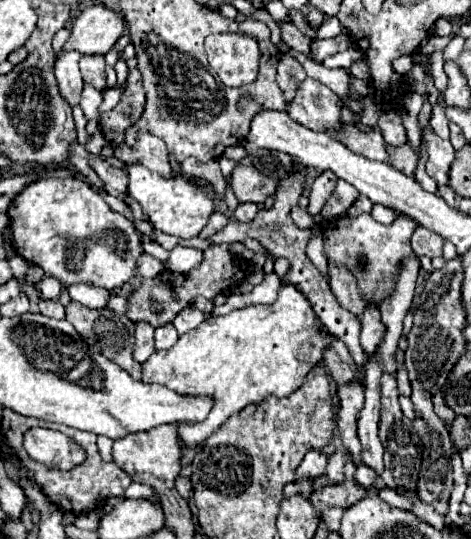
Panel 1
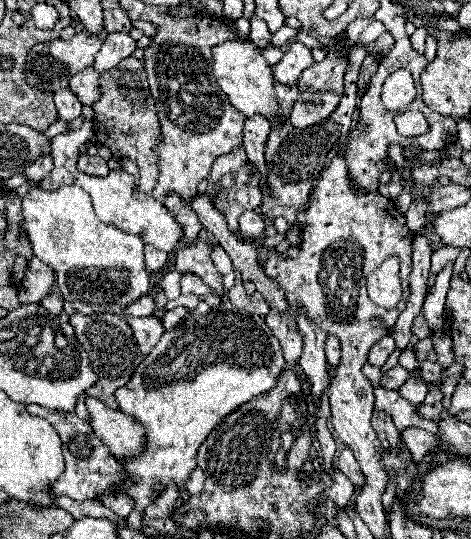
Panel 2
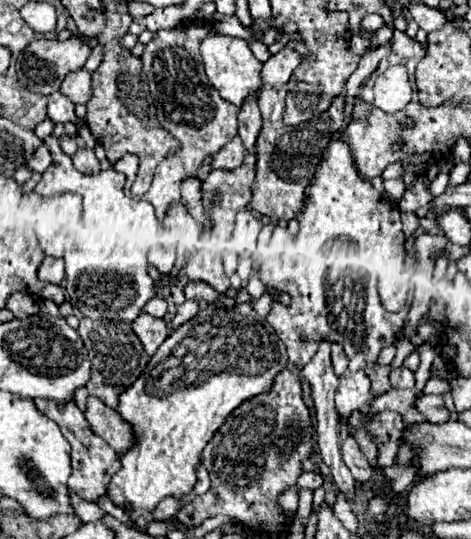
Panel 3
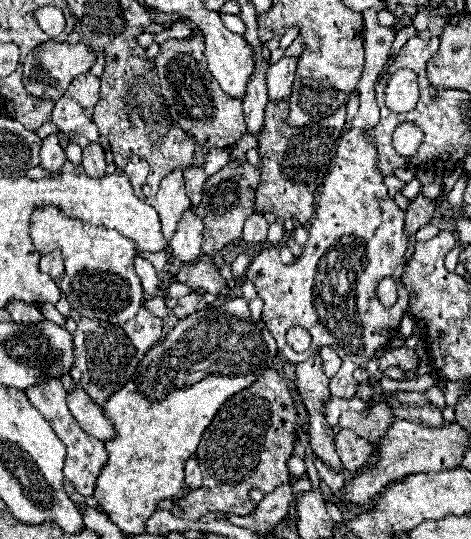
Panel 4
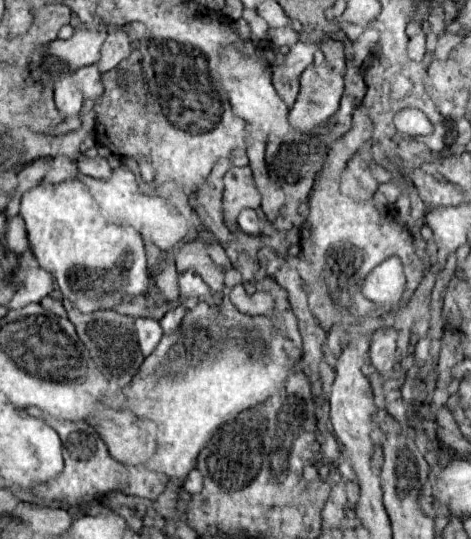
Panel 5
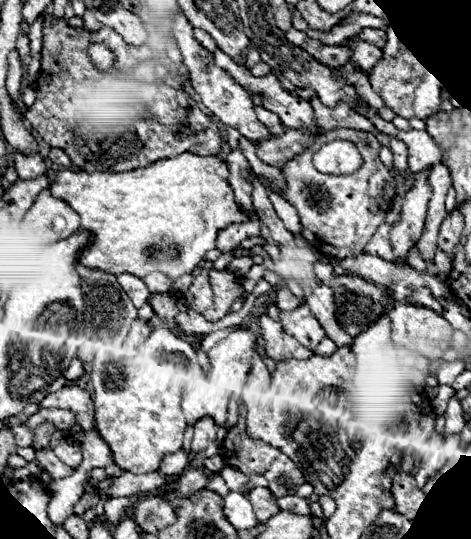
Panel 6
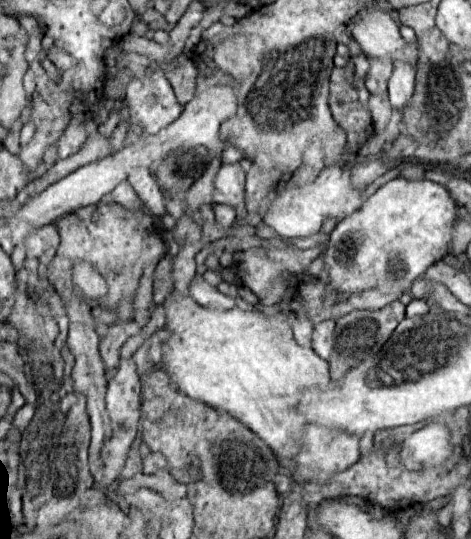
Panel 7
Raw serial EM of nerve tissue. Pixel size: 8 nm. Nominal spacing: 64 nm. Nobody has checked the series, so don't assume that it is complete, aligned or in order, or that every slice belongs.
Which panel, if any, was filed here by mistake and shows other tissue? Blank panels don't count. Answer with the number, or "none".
none

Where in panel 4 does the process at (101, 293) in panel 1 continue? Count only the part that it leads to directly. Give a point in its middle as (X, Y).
(156, 305)

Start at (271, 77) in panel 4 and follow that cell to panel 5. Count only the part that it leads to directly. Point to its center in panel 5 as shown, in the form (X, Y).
(302, 54)

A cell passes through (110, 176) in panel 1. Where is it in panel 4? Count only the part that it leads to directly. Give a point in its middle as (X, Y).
(94, 160)

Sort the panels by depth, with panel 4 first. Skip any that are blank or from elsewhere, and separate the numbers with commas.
4, 3, 2, 5, 6, 7, 1

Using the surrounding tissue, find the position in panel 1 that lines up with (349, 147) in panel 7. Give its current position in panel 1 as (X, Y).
(121, 147)

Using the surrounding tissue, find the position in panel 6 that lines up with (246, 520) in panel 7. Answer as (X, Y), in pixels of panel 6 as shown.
(54, 106)

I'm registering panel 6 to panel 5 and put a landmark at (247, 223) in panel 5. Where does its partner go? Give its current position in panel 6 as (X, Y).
(284, 296)

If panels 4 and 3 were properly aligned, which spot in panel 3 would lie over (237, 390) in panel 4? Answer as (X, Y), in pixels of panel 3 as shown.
(244, 392)

